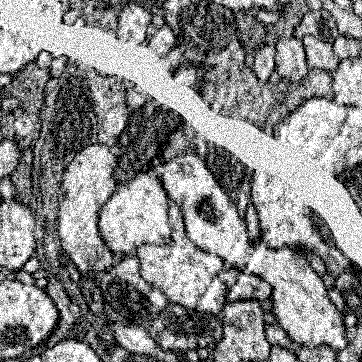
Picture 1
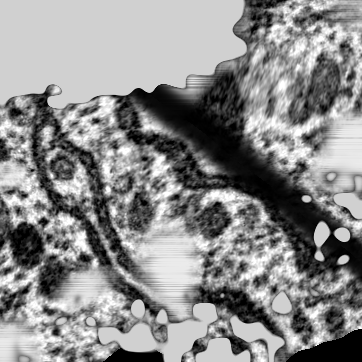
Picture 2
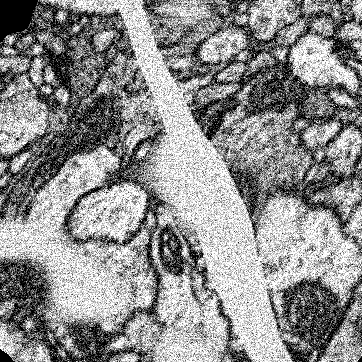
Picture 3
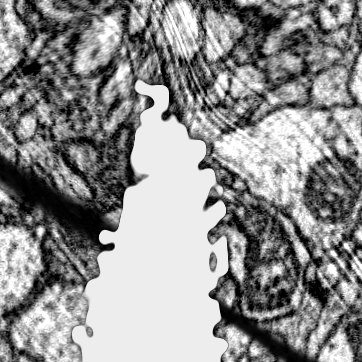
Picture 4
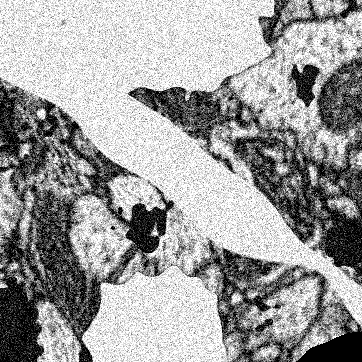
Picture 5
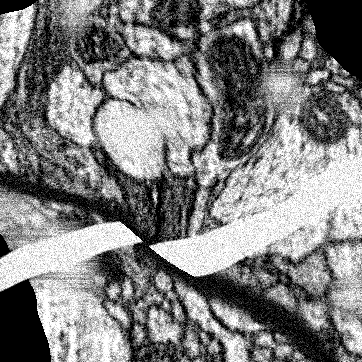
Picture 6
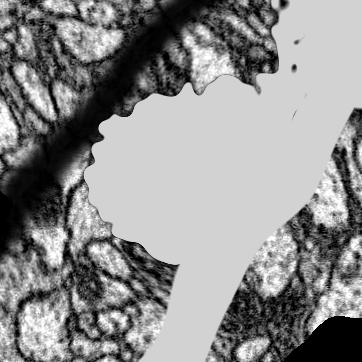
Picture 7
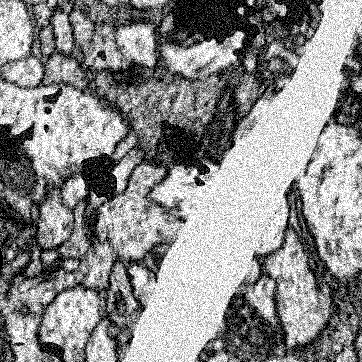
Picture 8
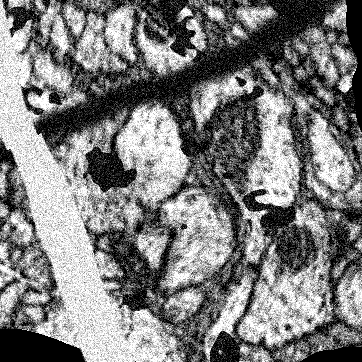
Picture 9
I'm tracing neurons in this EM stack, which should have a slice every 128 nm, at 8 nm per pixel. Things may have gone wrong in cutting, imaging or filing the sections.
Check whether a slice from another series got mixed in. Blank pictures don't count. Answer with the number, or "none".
2

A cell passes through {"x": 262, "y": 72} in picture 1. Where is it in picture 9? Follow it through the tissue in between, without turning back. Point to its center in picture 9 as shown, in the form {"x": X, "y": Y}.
{"x": 120, "y": 27}

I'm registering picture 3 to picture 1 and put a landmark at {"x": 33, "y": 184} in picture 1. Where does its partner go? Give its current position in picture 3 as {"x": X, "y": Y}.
{"x": 67, "y": 116}

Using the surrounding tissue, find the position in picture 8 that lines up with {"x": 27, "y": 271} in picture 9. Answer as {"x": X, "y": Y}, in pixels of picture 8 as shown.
{"x": 119, "y": 302}

